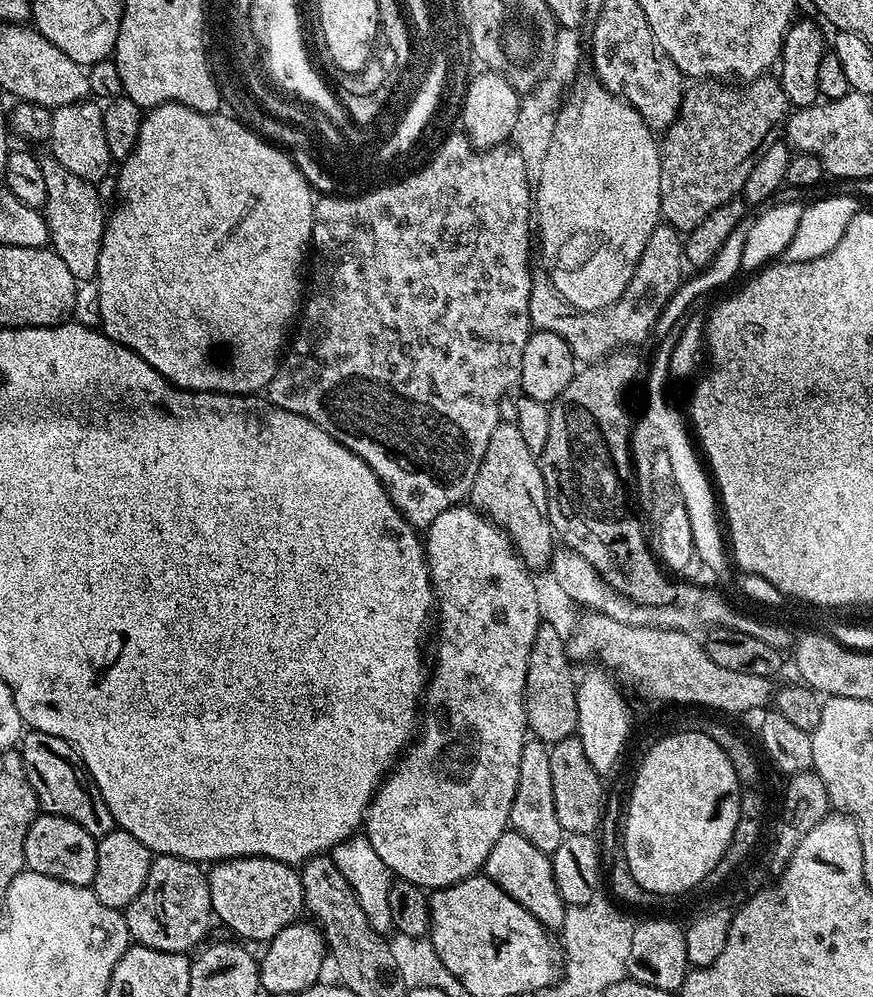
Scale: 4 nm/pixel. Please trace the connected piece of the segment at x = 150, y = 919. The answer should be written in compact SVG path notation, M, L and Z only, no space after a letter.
M156 856L150 866L150 874L146 874L146 886L142 886L142 894L138 894L138 898L134 898L134 902L123 909L123 914L129 937L135 943L163 952L191 953L195 944L200 946L205 943L204 935L207 934L208 927L214 924L210 886L205 869L194 860L183 860L177 856Z

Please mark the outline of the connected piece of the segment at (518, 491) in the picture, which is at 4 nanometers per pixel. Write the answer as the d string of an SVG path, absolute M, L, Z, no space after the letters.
M500 423L486 442L486 454L472 483L471 507L487 516L508 535L529 570L547 569L552 562L554 533L548 520L548 491L537 453L526 446L516 423Z

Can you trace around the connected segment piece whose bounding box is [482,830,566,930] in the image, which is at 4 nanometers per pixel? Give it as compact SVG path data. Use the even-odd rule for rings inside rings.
M511 830L504 832L502 838L494 842L494 850L490 850L482 872L499 888L506 890L506 894L510 894L514 902L530 910L530 914L534 914L534 918L538 918L538 922L542 922L545 928L549 930L562 928L566 905L554 882L554 870L549 853L538 850L538 846L530 846L530 842L522 838L522 834Z

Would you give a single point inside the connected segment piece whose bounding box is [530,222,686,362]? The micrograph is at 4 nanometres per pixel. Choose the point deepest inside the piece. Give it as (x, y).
(591, 336)

